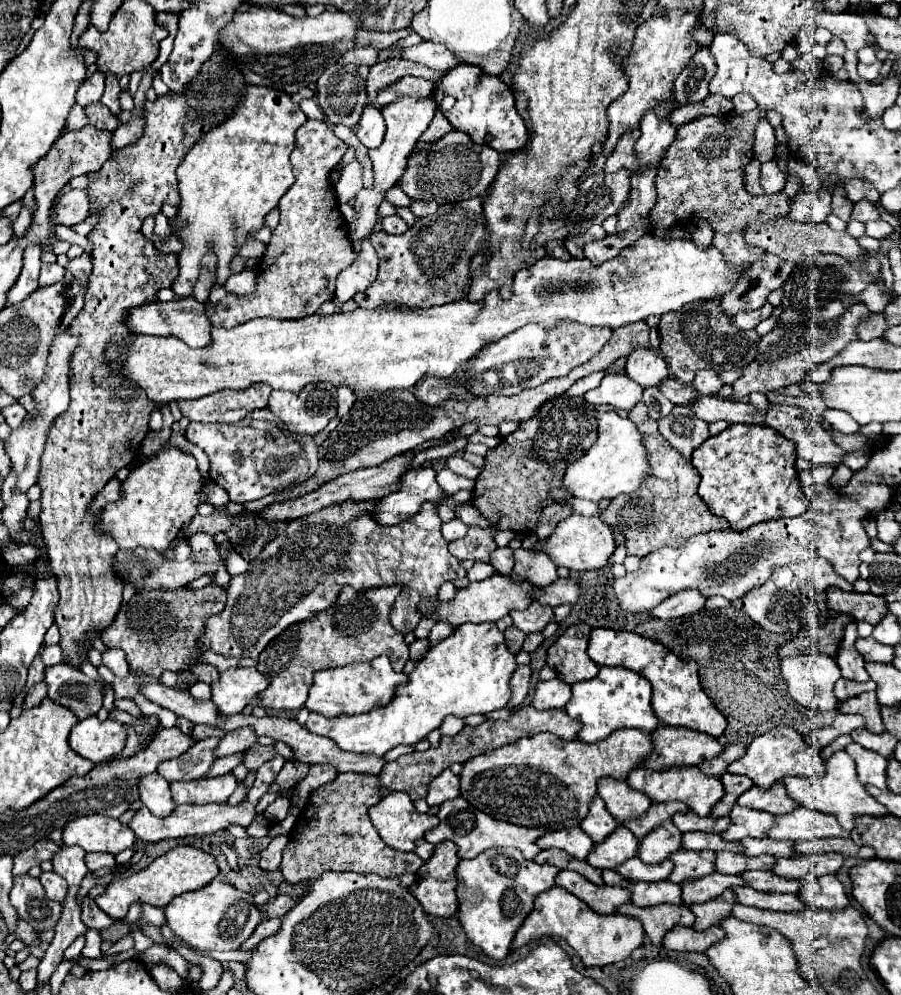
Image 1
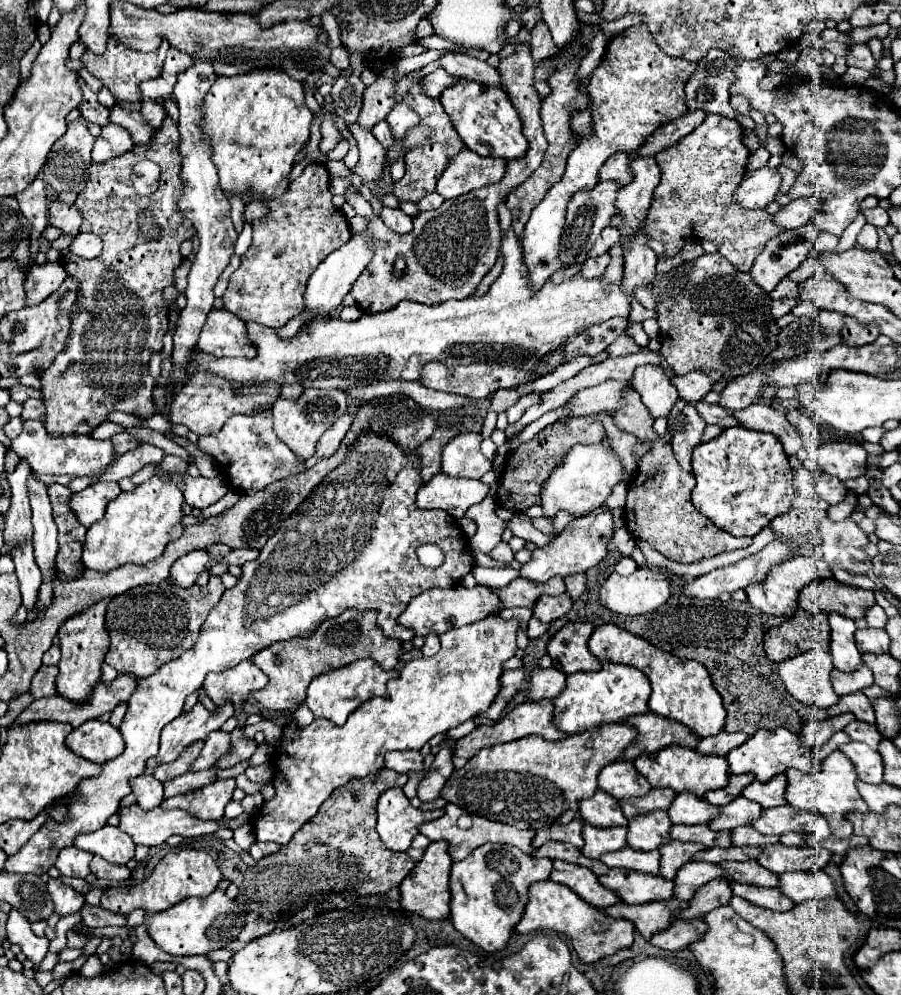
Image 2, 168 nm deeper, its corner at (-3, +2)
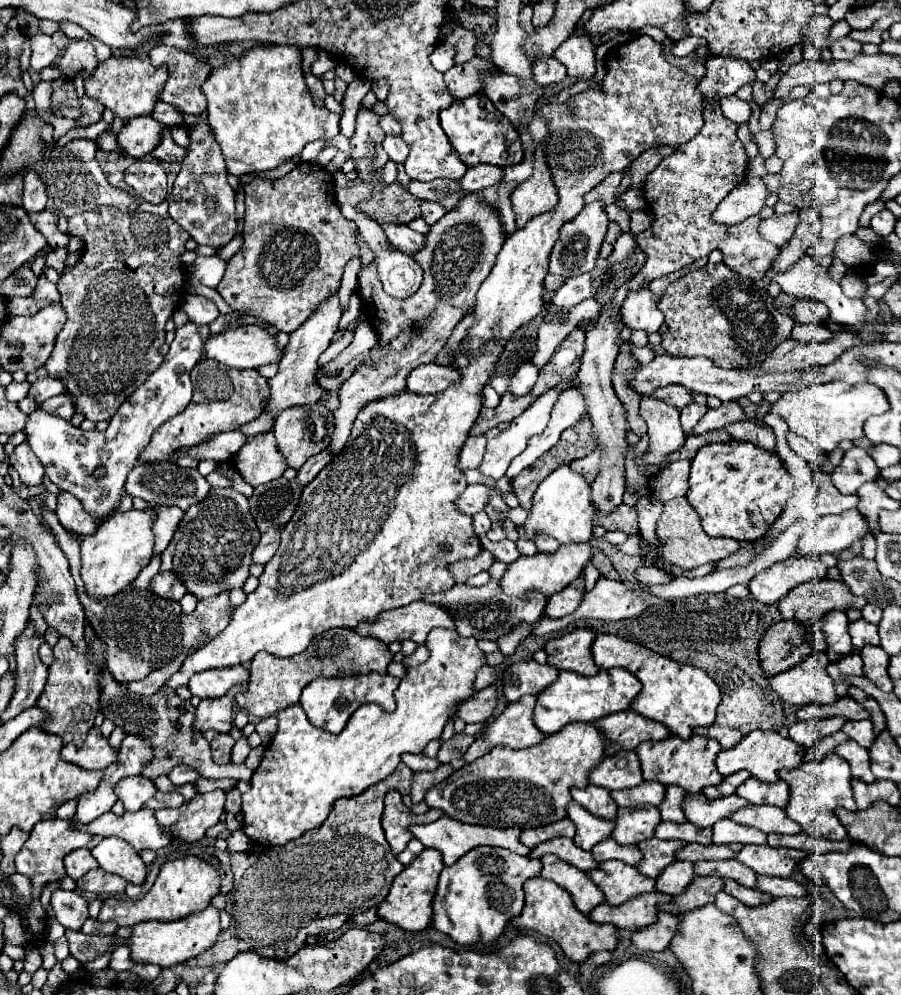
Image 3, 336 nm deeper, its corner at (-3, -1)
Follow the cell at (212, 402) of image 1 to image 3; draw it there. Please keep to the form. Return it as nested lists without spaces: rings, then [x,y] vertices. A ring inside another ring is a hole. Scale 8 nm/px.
[[[206,358],[194,366],[192,384],[192,402],[180,414],[164,422],[156,434],[152,434],[152,442],[140,454],[144,462],[168,460],[178,448],[190,448],[210,440],[220,432],[236,430],[258,418],[268,404],[268,380],[262,378],[256,370],[236,370]]]

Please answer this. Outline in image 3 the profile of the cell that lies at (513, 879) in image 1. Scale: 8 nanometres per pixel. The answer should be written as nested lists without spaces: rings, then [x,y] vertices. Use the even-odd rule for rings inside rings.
[[[480,846],[464,854],[454,866],[444,868],[438,880],[438,890],[434,898],[434,918],[432,926],[444,934],[448,934],[454,942],[464,946],[476,946],[478,942],[482,946],[492,946],[506,928],[508,920],[518,916],[524,906],[524,892],[522,884],[530,878],[536,878],[542,870],[542,862],[526,856],[518,856],[504,848],[492,848],[492,846]]]

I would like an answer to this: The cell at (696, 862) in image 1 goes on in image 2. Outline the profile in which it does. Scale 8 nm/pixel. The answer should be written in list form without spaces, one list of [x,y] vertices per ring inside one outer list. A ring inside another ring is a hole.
[[[682,841],[664,843],[658,849],[658,853],[660,853],[660,871],[658,871],[658,875],[664,877],[664,879],[674,879],[676,871],[684,863],[688,863],[696,851],[702,851],[702,849],[706,849],[706,847],[700,845],[700,843],[682,843]]]

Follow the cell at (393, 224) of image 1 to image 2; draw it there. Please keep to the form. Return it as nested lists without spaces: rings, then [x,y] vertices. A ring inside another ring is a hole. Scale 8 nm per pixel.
[[[382,207],[380,219],[382,219],[384,225],[388,225],[394,233],[408,233],[408,231],[412,231],[412,219],[410,219],[402,209]]]

